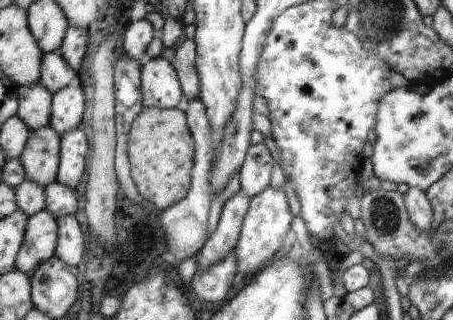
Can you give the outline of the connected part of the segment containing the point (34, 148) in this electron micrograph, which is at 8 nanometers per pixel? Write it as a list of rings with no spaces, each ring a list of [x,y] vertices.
[[[49,125],[29,131],[29,139],[19,157],[25,177],[46,188],[58,179],[61,138]]]

